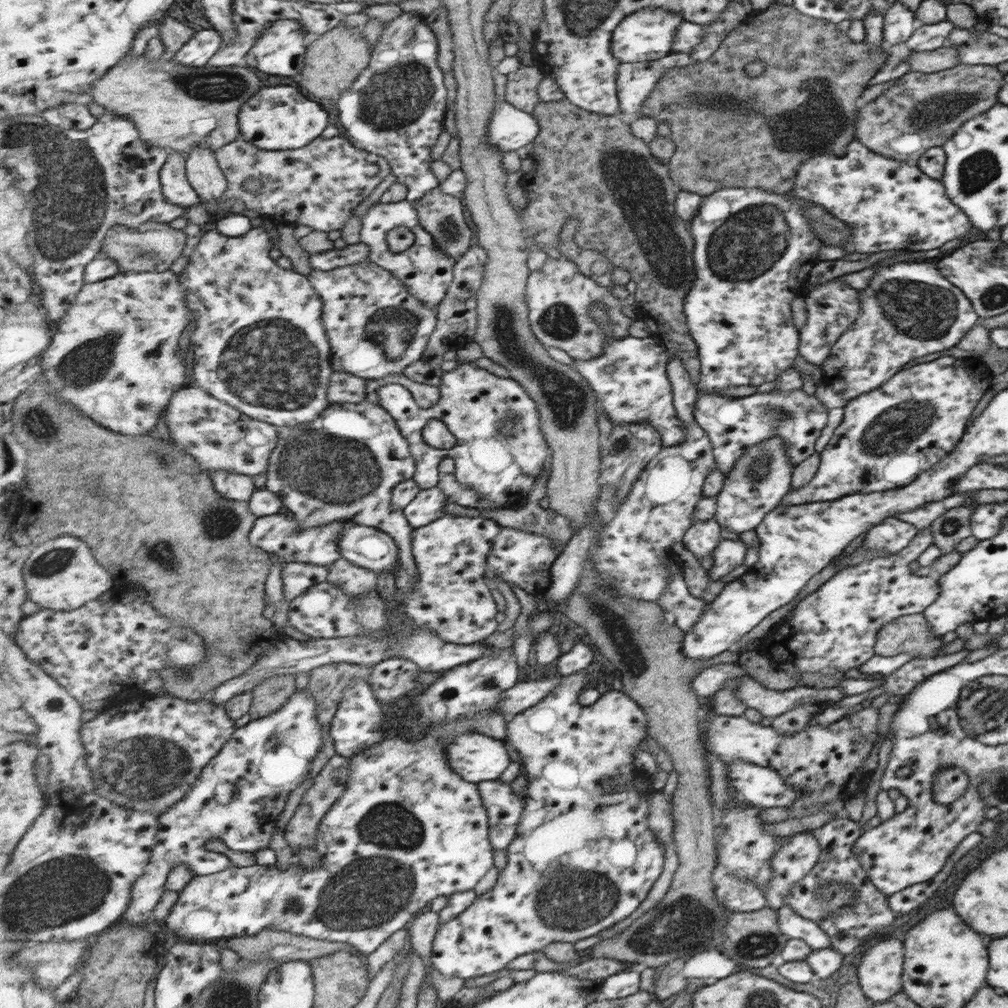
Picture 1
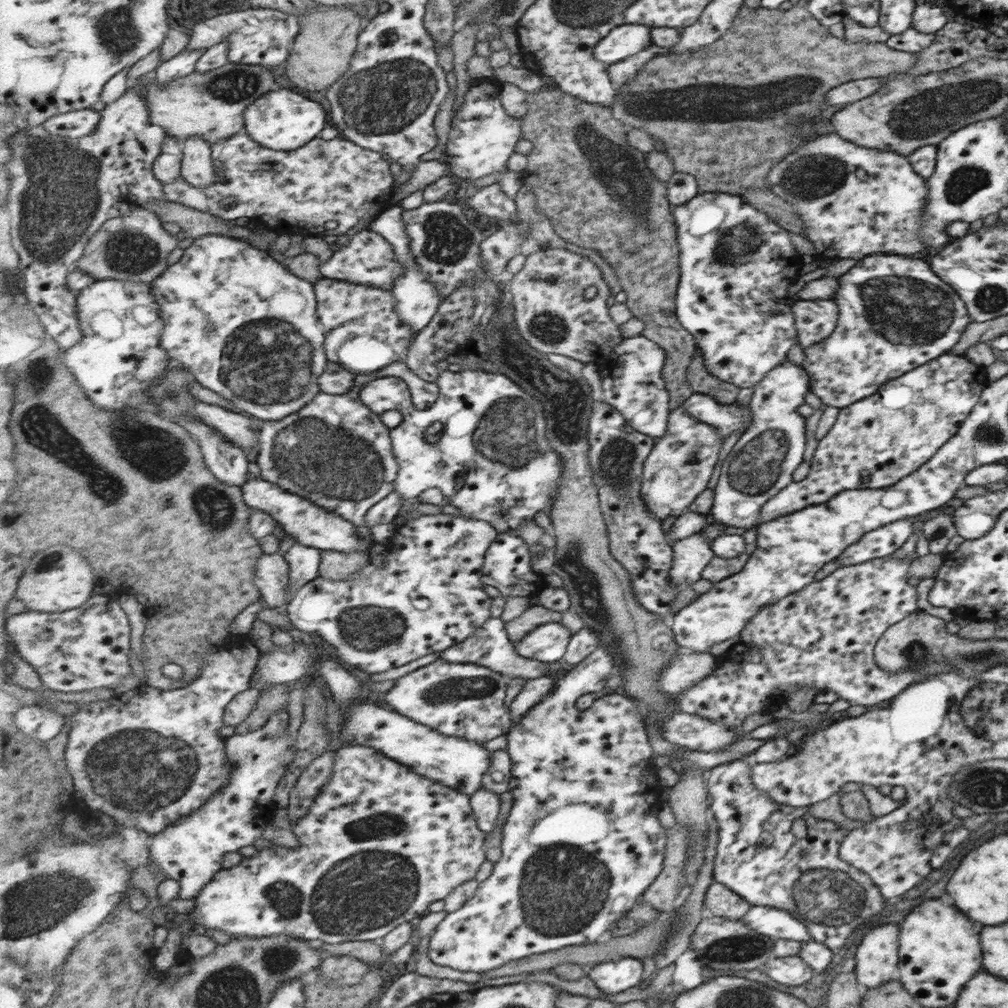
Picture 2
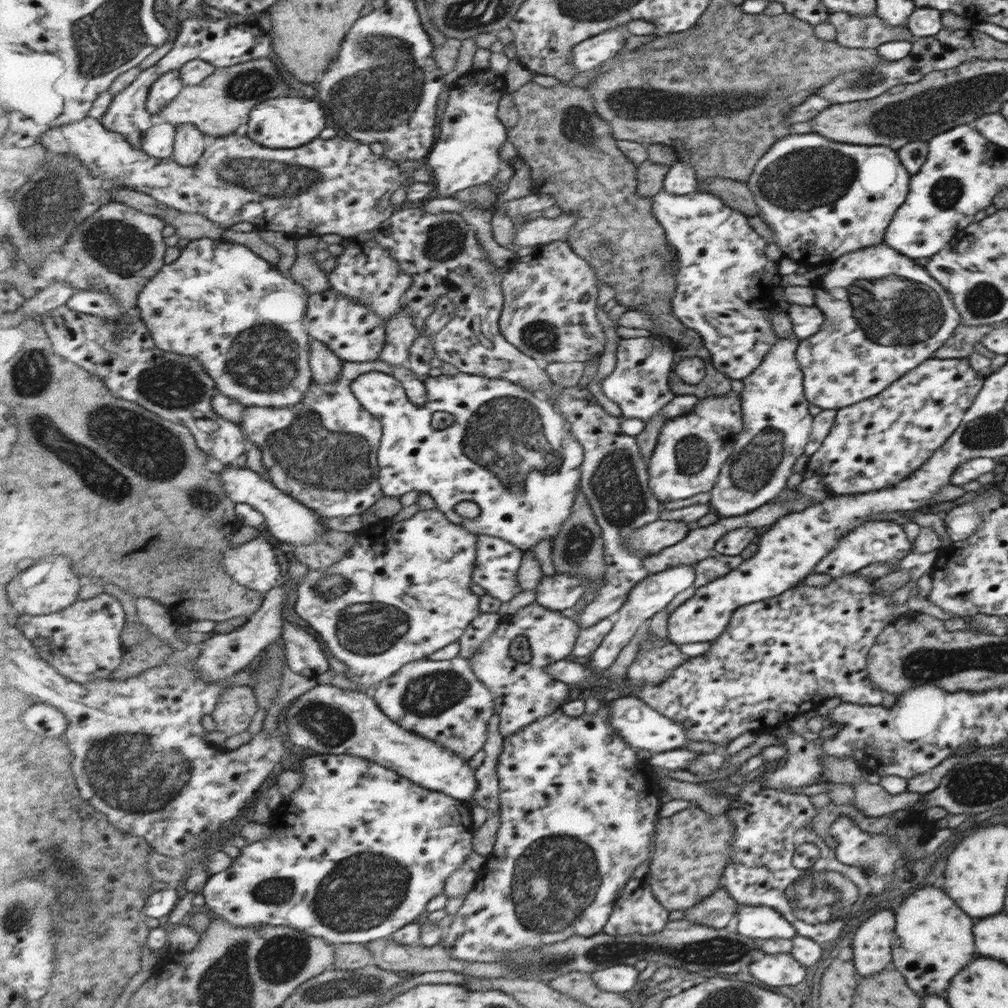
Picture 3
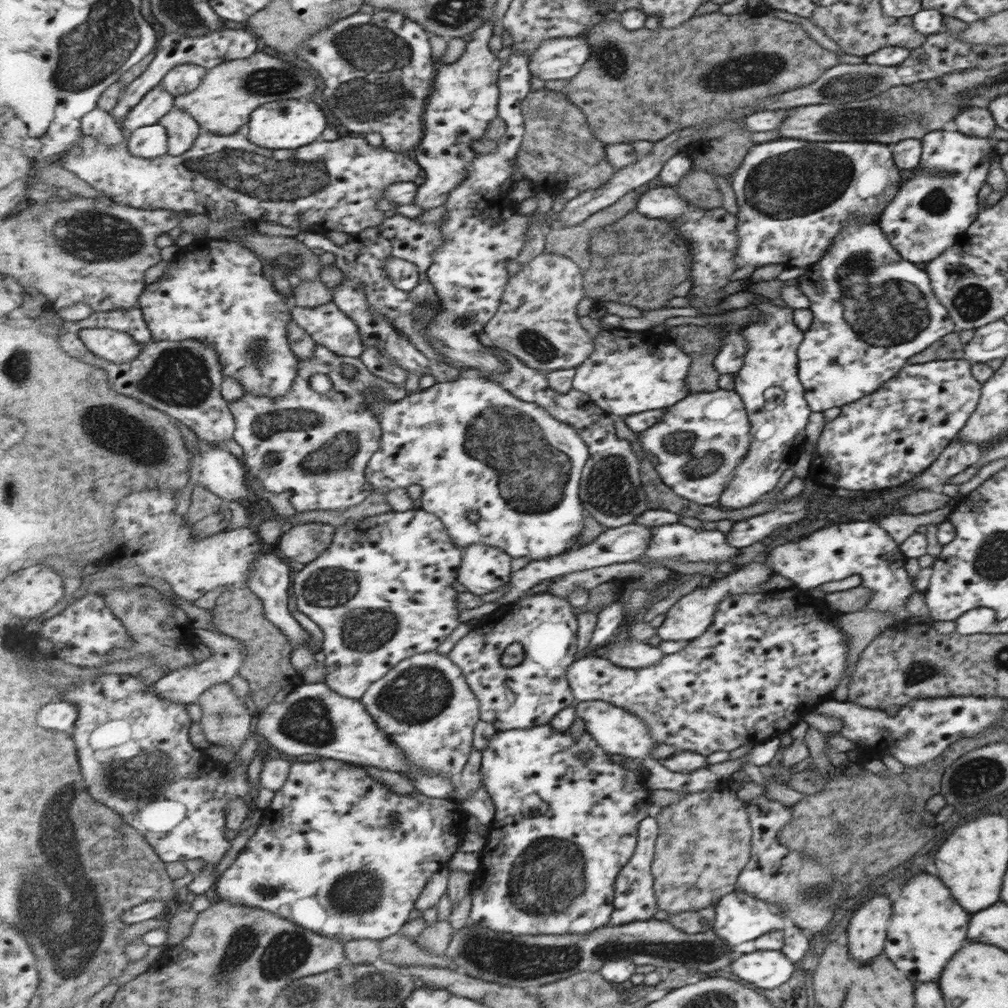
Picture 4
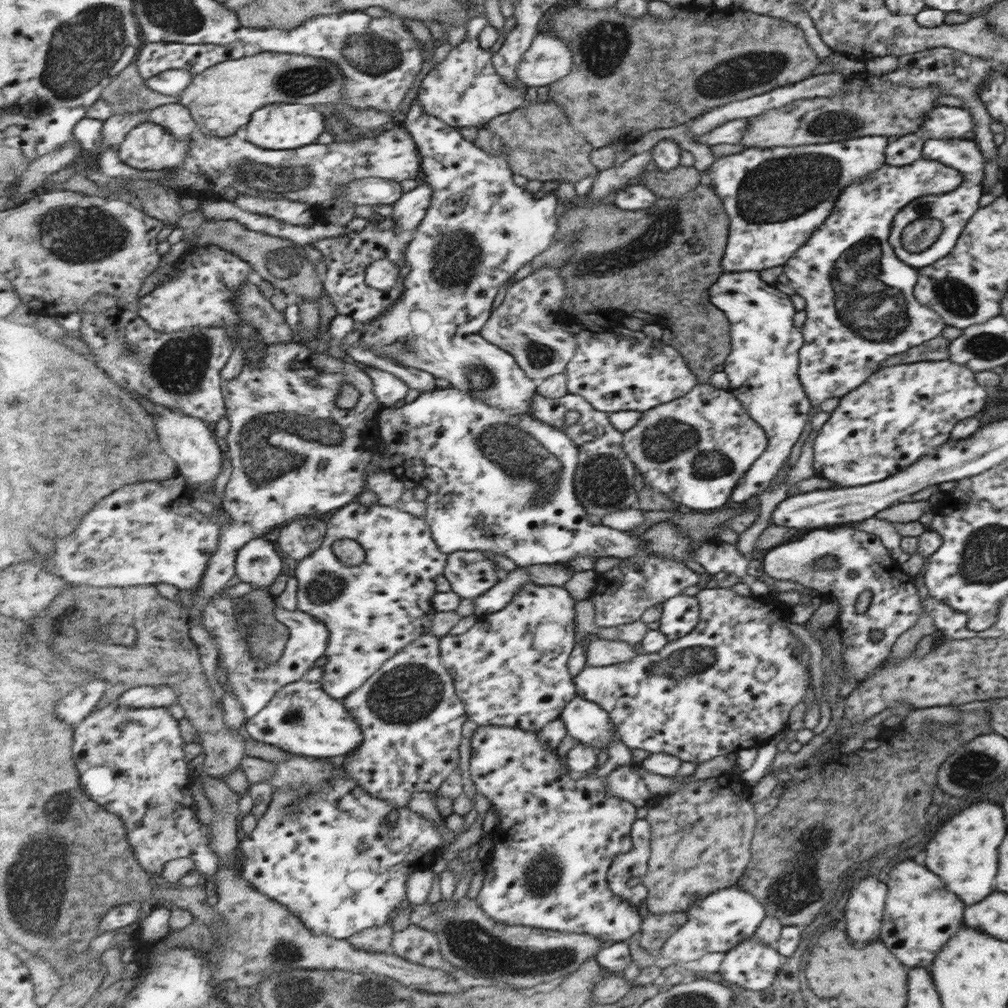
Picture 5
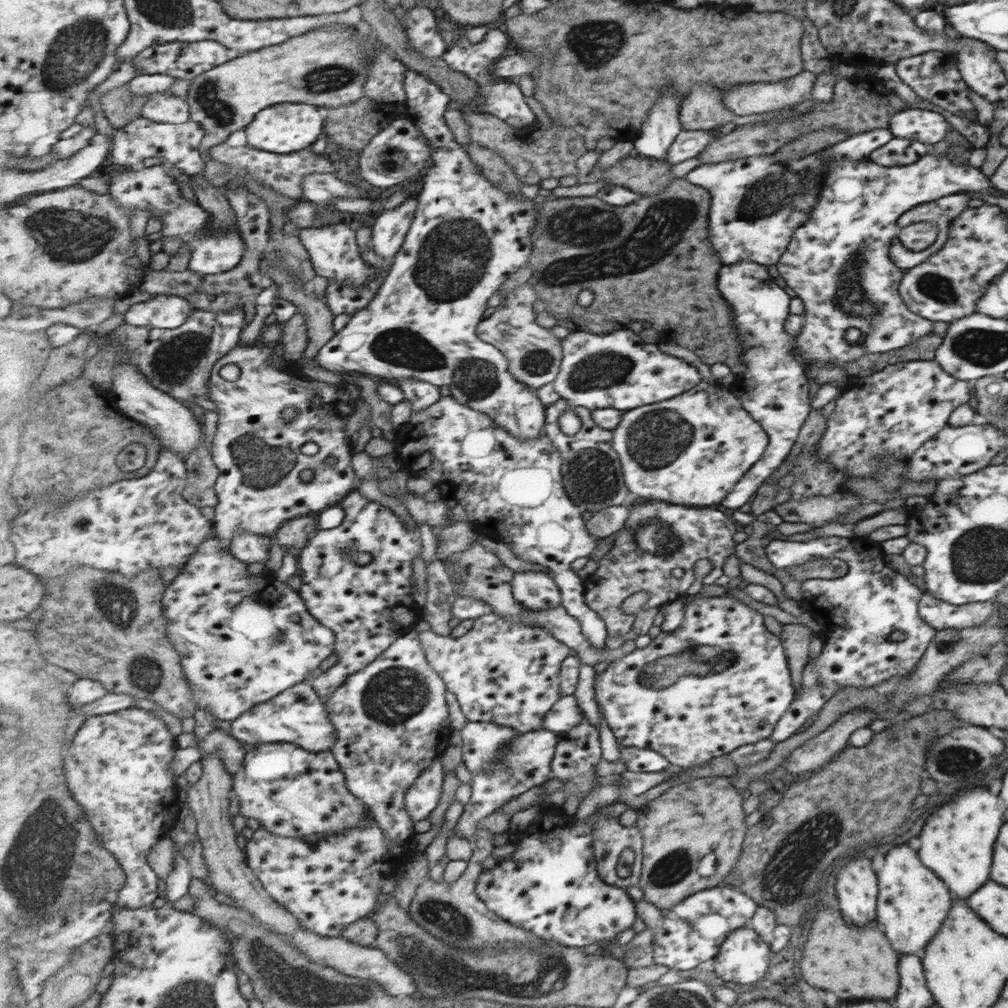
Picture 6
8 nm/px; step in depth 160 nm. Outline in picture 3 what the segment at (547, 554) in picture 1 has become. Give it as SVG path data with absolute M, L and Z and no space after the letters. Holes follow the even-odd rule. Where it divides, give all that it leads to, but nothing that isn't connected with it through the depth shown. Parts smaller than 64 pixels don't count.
M487 534L477 535L477 558L476 566L473 569L473 582L481 586L486 594L507 602L512 599L521 590L518 578L523 560L523 550L517 549L517 546L505 541L503 538L487 536Z

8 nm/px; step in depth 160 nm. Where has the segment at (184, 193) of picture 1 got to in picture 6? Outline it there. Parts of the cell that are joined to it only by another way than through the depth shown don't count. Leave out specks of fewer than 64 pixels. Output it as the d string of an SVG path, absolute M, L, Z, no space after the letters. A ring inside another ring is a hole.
M141 116L132 120L127 126L115 130L112 162L125 168L138 168L161 161L168 166L177 166L189 176L203 173L205 162L199 154L199 144L202 144L205 135L205 129L193 120L183 124L169 124Z

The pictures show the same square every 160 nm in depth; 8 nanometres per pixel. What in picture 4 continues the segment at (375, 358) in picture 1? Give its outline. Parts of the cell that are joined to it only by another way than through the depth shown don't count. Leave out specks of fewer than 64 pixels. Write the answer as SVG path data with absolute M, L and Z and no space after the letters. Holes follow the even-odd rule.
M335 302L321 307L295 307L292 316L315 343L326 346L336 355L359 358L367 348L361 327Z

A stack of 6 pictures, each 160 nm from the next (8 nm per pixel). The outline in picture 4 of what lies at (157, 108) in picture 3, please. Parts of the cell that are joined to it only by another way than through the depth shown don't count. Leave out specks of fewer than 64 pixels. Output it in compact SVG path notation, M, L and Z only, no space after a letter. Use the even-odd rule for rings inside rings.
M162 84L150 90L135 108L124 118L120 126L126 134L157 124L176 104L176 99Z

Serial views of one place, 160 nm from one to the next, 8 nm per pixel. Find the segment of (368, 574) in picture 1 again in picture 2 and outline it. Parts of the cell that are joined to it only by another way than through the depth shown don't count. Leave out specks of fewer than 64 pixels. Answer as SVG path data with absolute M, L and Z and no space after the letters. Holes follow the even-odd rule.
M323 551L320 562L320 576L328 579L348 579L371 562L371 554L363 552Z

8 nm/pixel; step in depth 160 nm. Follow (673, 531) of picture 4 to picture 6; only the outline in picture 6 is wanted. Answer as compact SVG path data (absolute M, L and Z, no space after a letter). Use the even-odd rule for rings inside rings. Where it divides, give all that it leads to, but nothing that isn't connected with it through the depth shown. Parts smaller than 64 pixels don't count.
M449 395L449 396L447 396L447 397L444 397L444 398L441 398L441 400L439 400L439 402L437 402L437 404L435 404L435 405L433 405L433 406L431 406L431 407L429 407L429 408L427 408L427 410L422 410L422 411L421 411L421 412L415 412L415 413L412 413L412 414L411 414L411 417L410 417L410 418L409 418L409 421L408 421L408 422L406 422L406 423L404 423L404 424L402 424L402 426L401 426L401 427L398 427L398 428L397 428L397 429L396 429L396 430L395 430L395 431L393 431L393 432L391 432L391 434L392 434L392 435L393 435L393 436L394 436L394 438L395 438L395 439L396 439L396 440L397 440L397 442L398 442L398 444L399 444L399 446L398 446L398 447L397 447L397 451L396 451L396 454L397 454L397 458L399 458L399 459L400 459L400 461L401 461L401 466L402 466L402 467L401 467L401 468L402 468L402 469L403 469L403 470L405 470L405 471L407 471L407 472L408 472L408 473L409 473L409 474L410 474L410 476L411 476L411 477L412 477L412 476L423 476L423 477L425 477L425 478L429 478L429 479L430 479L430 480L431 480L431 481L432 481L432 482L433 482L433 484L435 484L435 485L434 485L434 486L437 486L437 487L439 487L439 488L440 488L440 493L441 493L441 496L442 496L442 500L443 500L443 501L445 501L445 502L446 502L446 503L447 503L447 504L448 504L448 505L449 505L449 506L450 506L450 507L451 507L451 508L452 508L452 511L453 511L453 512L454 512L454 514L452 514L452 522L450 522L450 524L444 524L444 526L433 526L433 534L434 534L434 537L435 537L435 539L436 539L436 543L437 543L437 546L438 546L438 545L439 545L439 543L440 543L440 541L441 541L441 540L440 540L440 538L439 538L439 532L441 532L441 529L442 529L442 528L443 528L443 527L445 527L445 526L449 526L449 525L455 525L455 524L458 524L458 522L459 522L459 521L460 521L460 520L463 520L463 521L466 521L466 522L467 522L467 523L469 523L469 524L471 524L471 526L472 526L472 527L473 527L473 529L474 529L474 530L476 530L476 531L477 531L477 532L478 532L478 533L479 533L479 534L486 534L486 535L487 535L487 536L491 536L491 538L494 538L494 539L495 539L495 540L497 540L497 541L499 541L499 542L503 542L503 543L505 543L505 544L506 544L506 545L507 545L507 546L508 546L508 547L509 547L509 548L511 548L511 549L512 549L512 550L513 550L513 552L514 552L514 553L515 553L515 554L516 554L516 555L517 555L517 556L518 556L518 557L521 557L521 558L522 558L522 559L525 559L525 560L526 560L526 561L531 561L531 562L532 562L532 563L539 563L539 564L541 564L541 565L543 565L543 566L544 566L544 567L547 567L547 568L549 568L549 570L550 570L550 573L552 573L552 575L553 575L553 577L554 577L554 579L555 579L555 580L556 580L556 583L557 583L557 584L558 584L558 585L559 585L559 588L560 588L560 589L561 589L561 592L562 592L562 605L563 605L563 606L564 606L564 607L565 607L565 608L566 608L566 609L567 609L567 610L568 610L568 613L569 613L569 614L570 614L570 615L573 615L573 616L574 616L574 617L575 617L575 618L576 618L576 619L577 619L577 620L579 620L579 622L581 622L581 624L582 624L582 631L583 631L583 634L584 634L584 635L585 635L585 636L586 636L586 638L588 638L588 641L589 641L589 642L591 642L591 644L592 644L592 645L593 645L593 646L594 646L594 647L595 647L595 648L606 648L606 647L607 647L607 642L608 642L608 637L609 637L609 634L608 634L608 630L607 630L607 627L606 627L606 624L605 624L605 621L604 621L604 620L603 620L603 619L602 619L602 616L601 616L601 615L600 615L600 614L599 614L599 613L598 613L598 612L597 612L597 611L596 611L596 610L593 610L593 609L592 609L592 608L589 608L589 606L587 606L587 603L586 603L586 602L585 602L585 586L582 586L582 585L581 585L581 581L582 581L582 579L581 579L581 578L579 578L579 576L577 576L577 575L576 575L576 574L575 574L575 572L574 572L574 570L573 570L573 569L572 569L572 564L573 564L573 562L575 562L575 561L576 561L576 560L577 560L577 559L580 559L580 558L583 558L583 557L589 557L589 556L591 556L591 554L593 554L593 552L595 552L595 550L597 550L597 546L599 546L599 544L601 544L601 540L603 540L603 539L599 539L599 538L597 538L597 537L593 537L593 534L591 534L591 533L590 533L590 532L589 532L589 529L588 529L588 526L587 526L587 525L586 525L586 520L585 520L585 519L583 519L583 516L581 516L581 513L582 513L582 511L581 511L581 510L580 510L580 509L579 509L579 508L578 508L578 506L577 506L577 505L576 505L576 503L575 503L575 502L573 502L573 501L572 501L572 499L571 499L571 498L569 498L569 495L568 495L568 494L567 494L567 491L566 491L566 488L565 488L565 485L564 485L564 473L563 473L563 472L564 472L564 470L563 470L563 459L562 459L562 456L561 456L561 451L560 451L560 450L559 450L559 449L558 449L558 448L557 448L557 447L556 447L556 446L555 446L555 445L554 445L554 444L553 444L553 442L551 442L551 439L550 439L550 438L549 438L549 437L547 437L547 436L546 436L546 435L545 435L545 434L543 434L543 435L542 435L542 436L540 436L540 438L532 438L532 440L528 440L528 438L526 438L526 440L523 440L523 439L522 439L522 438L517 438L517 437L516 437L516 436L513 436L513 435L512 435L512 434L511 434L511 433L510 433L510 432L509 432L509 431L508 431L508 430L505 430L505 429L504 429L504 428L501 428L501 427L500 427L500 426L499 426L499 425L498 425L498 424L497 424L497 423L496 423L496 422L495 422L495 421L494 421L494 420L493 420L493 419L492 419L492 418L491 418L491 417L490 417L490 416L489 416L489 415L488 415L488 414L485 414L485 413L484 413L484 412L481 412L481 411L479 411L479 410L473 410L473 409L469 409L469 406L465 406L465 405L463 405L463 404L459 404L459 402L457 402L457 400L455 400L455 398L452 398L452 397L451 397L451 396L450 396L450 395Z

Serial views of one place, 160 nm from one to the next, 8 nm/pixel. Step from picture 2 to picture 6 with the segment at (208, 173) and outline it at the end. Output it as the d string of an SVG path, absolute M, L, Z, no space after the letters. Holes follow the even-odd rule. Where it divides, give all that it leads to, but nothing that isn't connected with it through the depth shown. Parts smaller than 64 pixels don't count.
M169 92L153 93L143 105L142 116L160 123L183 124L191 120L190 104Z

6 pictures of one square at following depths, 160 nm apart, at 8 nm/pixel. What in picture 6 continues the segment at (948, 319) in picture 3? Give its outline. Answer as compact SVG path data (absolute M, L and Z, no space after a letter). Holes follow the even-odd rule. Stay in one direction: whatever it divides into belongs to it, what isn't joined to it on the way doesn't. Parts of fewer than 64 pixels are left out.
M929 153L905 166L885 167L869 160L853 162L843 158L833 159L826 164L817 200L813 203L808 219L792 232L784 254L781 254L775 265L786 287L794 291L795 297L803 304L803 325L795 338L796 350L808 370L809 378L813 378L818 385L827 383L836 387L836 381L845 382L847 374L844 366L862 354L879 354L901 348L909 341L931 333L933 322L909 311L900 297L900 281L904 270L891 263L888 248L890 240L898 233L896 220L902 212L959 191L993 194L995 188L979 168L968 164L955 166L943 154ZM849 328L860 332L855 343L849 344L844 339Z

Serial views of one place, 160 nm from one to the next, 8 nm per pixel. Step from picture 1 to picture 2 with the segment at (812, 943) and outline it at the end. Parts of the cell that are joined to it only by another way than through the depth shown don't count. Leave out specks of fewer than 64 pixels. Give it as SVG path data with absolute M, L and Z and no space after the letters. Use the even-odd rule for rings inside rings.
M752 906L740 918L751 930L771 937L773 940L794 940L805 942L811 940L805 925L791 917L787 910L771 906Z

